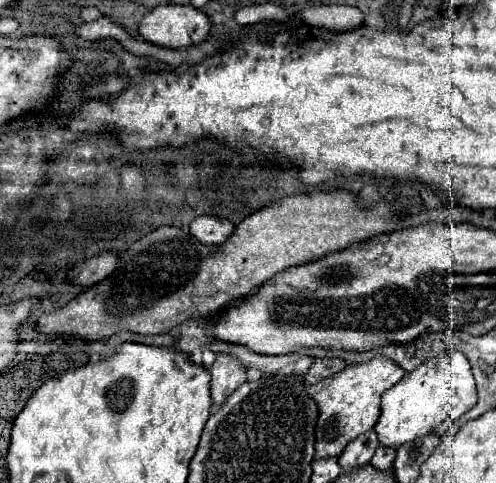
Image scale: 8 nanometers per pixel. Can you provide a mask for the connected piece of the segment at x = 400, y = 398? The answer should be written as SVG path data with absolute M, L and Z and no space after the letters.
M446 350L436 358L424 362L416 370L408 372L396 386L382 394L382 414L376 424L380 444L398 448L404 442L412 442L432 432L442 420L458 420L470 408L476 406L476 380L470 370L470 362L462 352Z

